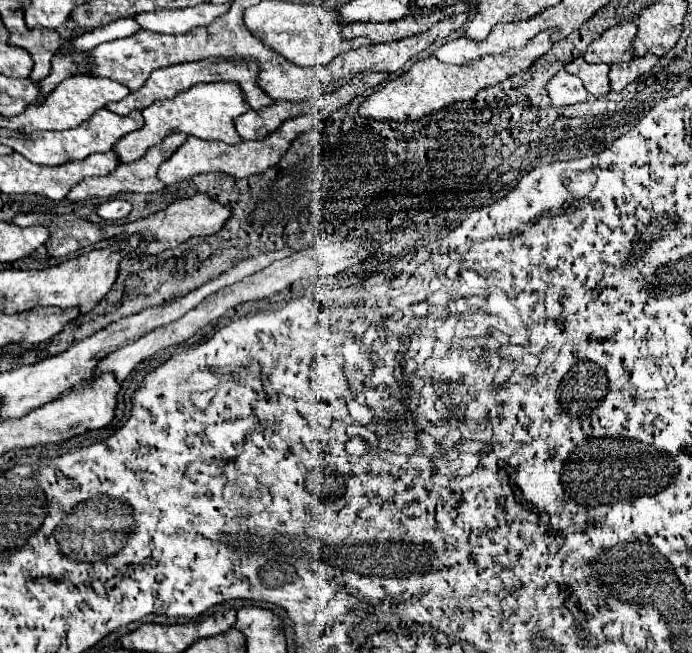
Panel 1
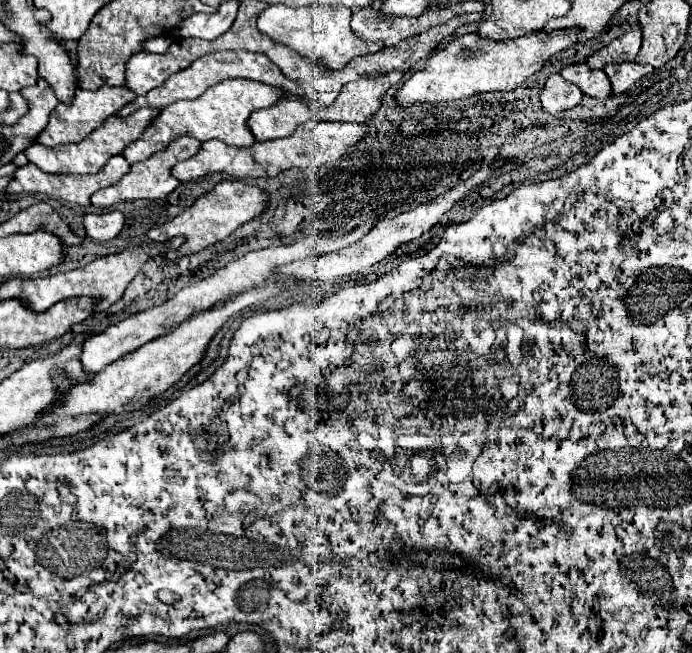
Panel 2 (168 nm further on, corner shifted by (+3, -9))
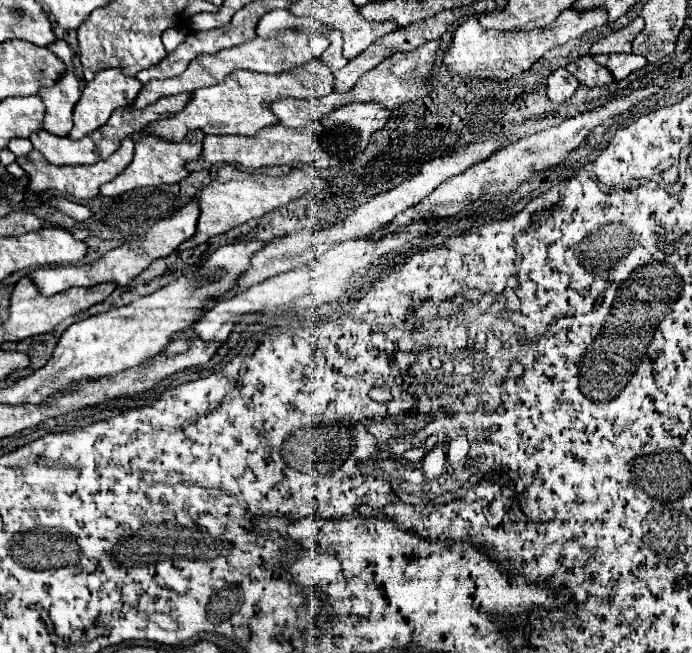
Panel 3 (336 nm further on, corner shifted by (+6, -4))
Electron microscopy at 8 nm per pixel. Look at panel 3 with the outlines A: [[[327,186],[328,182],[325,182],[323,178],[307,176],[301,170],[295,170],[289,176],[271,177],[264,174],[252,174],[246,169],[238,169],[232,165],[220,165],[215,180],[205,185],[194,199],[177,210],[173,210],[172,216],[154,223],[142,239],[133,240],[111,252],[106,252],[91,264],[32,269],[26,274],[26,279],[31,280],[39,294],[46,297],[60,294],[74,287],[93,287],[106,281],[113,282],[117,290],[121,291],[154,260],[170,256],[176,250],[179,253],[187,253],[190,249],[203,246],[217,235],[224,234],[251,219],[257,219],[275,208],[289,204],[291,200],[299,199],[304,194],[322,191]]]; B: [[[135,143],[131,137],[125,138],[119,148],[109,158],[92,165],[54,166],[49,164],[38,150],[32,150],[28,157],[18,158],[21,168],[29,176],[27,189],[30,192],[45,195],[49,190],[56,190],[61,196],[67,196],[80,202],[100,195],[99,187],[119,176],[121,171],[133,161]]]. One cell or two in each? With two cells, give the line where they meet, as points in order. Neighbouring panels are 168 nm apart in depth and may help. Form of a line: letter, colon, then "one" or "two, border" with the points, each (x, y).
A: two, border (195, 198), (198, 207), (195, 231), (177, 249)
B: one

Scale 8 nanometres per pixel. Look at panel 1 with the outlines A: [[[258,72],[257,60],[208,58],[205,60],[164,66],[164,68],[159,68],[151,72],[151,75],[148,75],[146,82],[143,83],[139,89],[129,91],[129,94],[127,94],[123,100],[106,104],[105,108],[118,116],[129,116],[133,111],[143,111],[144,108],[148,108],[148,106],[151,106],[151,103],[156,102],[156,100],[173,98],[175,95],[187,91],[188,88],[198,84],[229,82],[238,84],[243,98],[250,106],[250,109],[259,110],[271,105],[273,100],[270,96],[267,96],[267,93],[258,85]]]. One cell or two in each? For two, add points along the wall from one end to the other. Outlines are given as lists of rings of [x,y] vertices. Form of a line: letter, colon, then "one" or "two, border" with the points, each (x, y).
A: one

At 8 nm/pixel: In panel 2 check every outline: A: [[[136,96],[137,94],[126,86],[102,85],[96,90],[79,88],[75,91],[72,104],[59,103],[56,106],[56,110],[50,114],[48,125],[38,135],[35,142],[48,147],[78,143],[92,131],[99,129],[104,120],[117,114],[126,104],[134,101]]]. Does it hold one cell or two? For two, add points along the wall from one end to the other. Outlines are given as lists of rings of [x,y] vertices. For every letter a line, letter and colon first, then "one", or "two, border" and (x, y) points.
A: one

